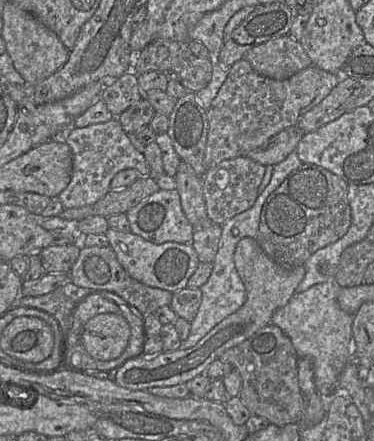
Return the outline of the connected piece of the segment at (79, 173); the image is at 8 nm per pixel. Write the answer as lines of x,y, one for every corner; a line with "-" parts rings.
117,118
109,121
75,128
66,143
69,145
73,159
73,172
68,186
58,195
64,209
93,205
111,190
111,181
122,170
134,169
139,176
155,179
162,189
176,189
174,177
165,173
155,175
143,155
131,144
127,133

